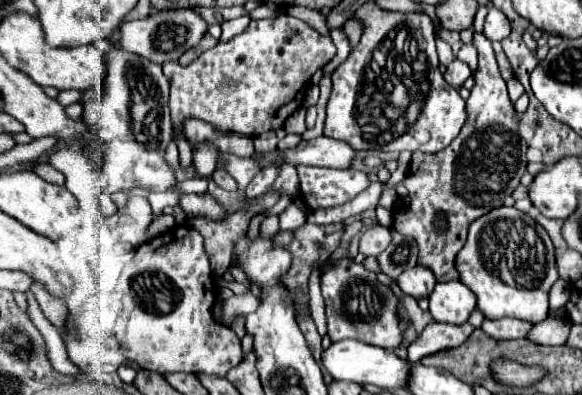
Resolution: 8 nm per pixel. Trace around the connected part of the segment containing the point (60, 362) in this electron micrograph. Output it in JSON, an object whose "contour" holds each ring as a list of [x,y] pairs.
{"contour":[[[28,291],[26,294],[28,314],[46,342],[48,357],[54,369],[68,376],[80,374],[80,369],[68,359],[66,347],[59,330],[44,317],[32,292]]]}

